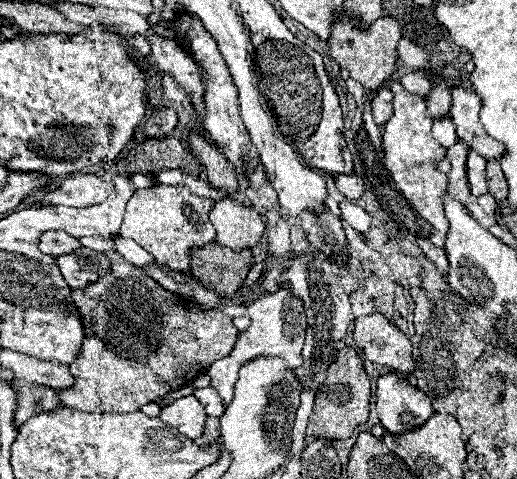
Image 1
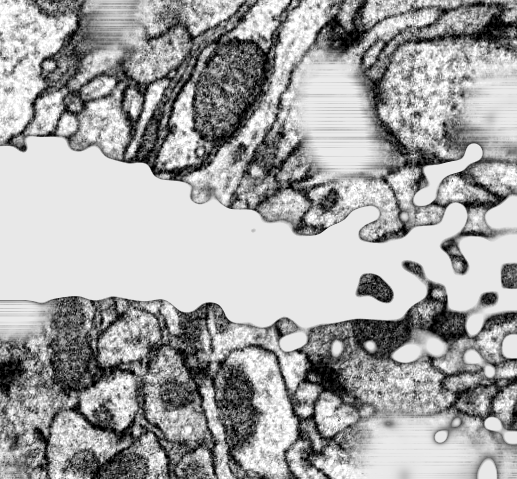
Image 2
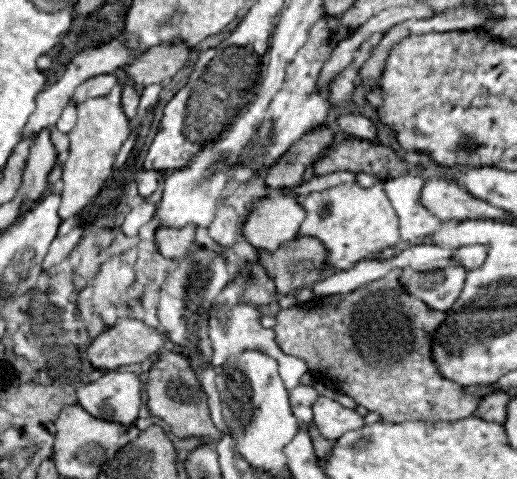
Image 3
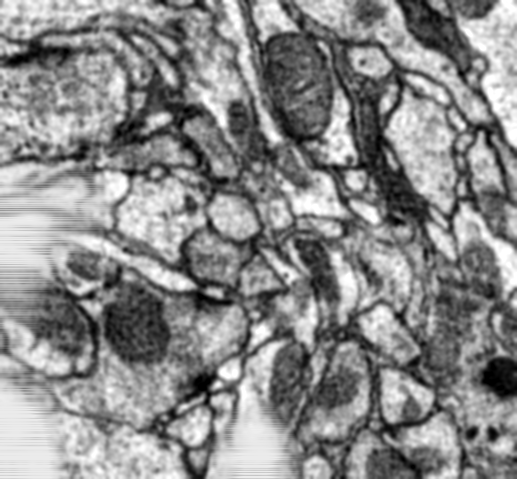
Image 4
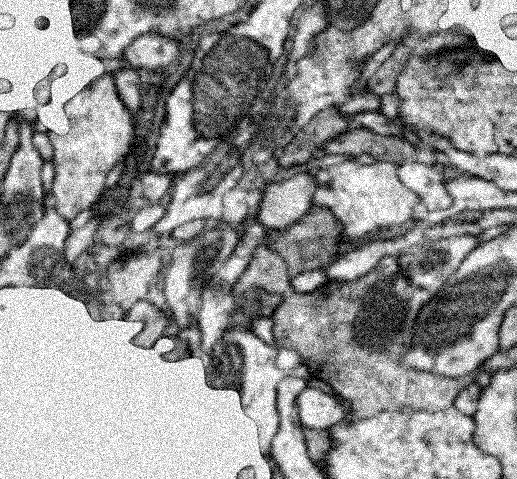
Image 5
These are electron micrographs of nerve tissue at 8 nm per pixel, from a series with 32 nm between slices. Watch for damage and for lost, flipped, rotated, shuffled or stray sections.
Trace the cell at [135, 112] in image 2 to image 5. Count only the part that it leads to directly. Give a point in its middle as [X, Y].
[126, 81]

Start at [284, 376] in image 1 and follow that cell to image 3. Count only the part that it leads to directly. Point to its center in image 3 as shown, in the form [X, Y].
[254, 400]

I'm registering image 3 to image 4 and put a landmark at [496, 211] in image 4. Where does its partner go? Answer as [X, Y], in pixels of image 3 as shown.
[20, 211]

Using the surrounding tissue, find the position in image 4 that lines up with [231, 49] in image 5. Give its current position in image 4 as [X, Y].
[303, 49]

